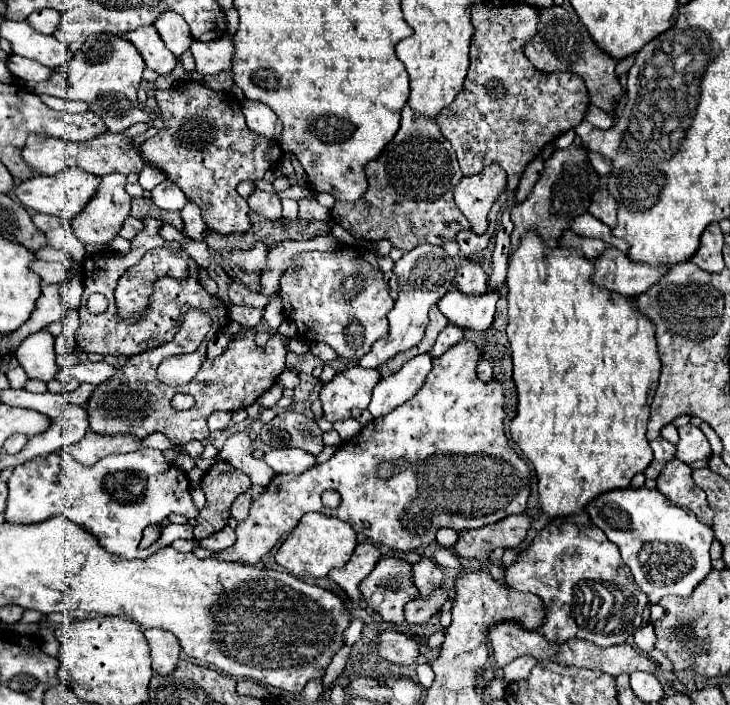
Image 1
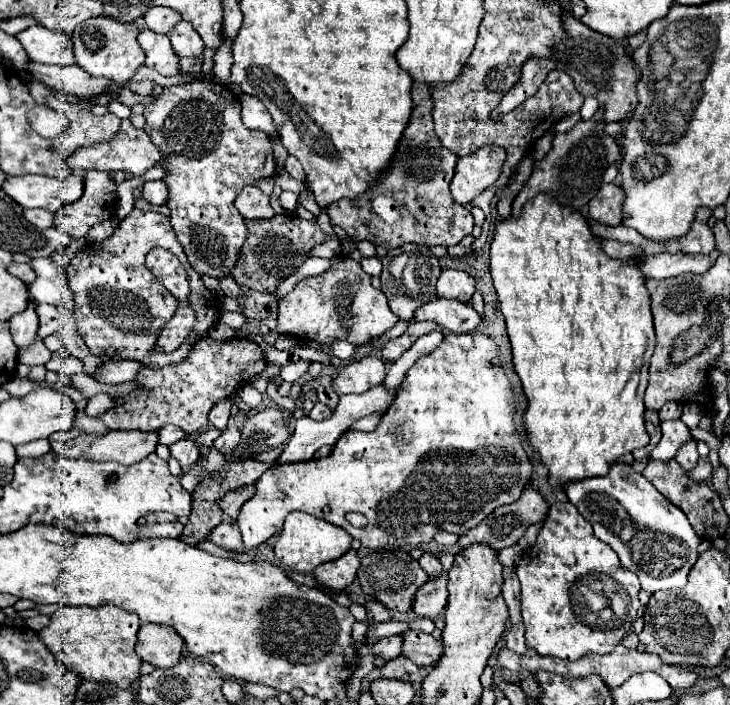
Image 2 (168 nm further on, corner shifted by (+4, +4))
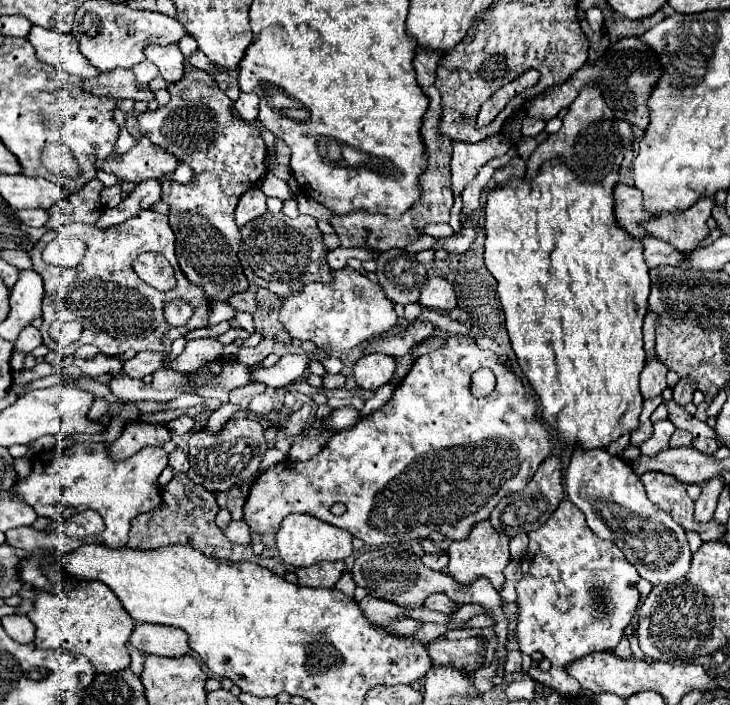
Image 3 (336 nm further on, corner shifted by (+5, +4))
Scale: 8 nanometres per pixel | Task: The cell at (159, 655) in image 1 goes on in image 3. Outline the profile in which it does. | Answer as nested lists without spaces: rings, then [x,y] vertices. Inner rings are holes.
[[[139,624],[131,634],[131,644],[141,652],[163,658],[179,658],[189,654],[185,632],[173,626]]]

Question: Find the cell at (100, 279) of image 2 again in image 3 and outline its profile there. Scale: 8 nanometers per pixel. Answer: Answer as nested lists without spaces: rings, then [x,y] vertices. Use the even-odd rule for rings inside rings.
[[[143,210],[143,212],[139,212],[137,216],[133,216],[133,218],[129,218],[127,222],[123,222],[123,224],[119,224],[119,226],[113,226],[113,228],[107,228],[107,232],[99,232],[97,228],[93,228],[93,226],[89,226],[89,224],[69,224],[69,226],[63,226],[63,228],[61,228],[59,232],[57,232],[57,230],[51,230],[51,232],[47,232],[47,234],[45,234],[45,236],[43,236],[43,238],[41,238],[41,240],[39,240],[39,242],[37,242],[35,246],[33,246],[33,250],[29,252],[29,256],[31,256],[31,260],[33,260],[33,264],[35,264],[35,270],[37,270],[37,272],[39,272],[41,276],[43,276],[43,280],[45,280],[45,298],[43,298],[43,326],[41,326],[39,330],[41,330],[41,334],[43,334],[43,340],[45,340],[45,344],[47,344],[47,346],[49,346],[51,350],[55,350],[55,342],[53,342],[53,340],[51,340],[51,336],[49,336],[49,326],[51,326],[51,324],[53,324],[55,320],[61,320],[61,322],[65,322],[65,320],[77,320],[77,322],[81,322],[81,324],[83,324],[83,332],[81,332],[81,338],[79,338],[79,340],[77,340],[77,342],[75,342],[73,346],[75,346],[75,348],[79,348],[79,346],[83,346],[83,344],[93,344],[93,346],[97,346],[97,348],[99,348],[99,350],[101,350],[103,354],[107,354],[107,356],[117,356],[117,354],[125,354],[127,350],[133,350],[133,352],[143,352],[143,350],[153,350],[153,352],[165,352],[165,354],[169,354],[169,352],[171,352],[171,344],[173,344],[173,340],[175,340],[175,338],[179,338],[179,336],[185,336],[187,332],[191,332],[191,330],[195,330],[195,328],[203,328],[203,326],[207,324],[207,318],[209,318],[209,300],[207,300],[207,296],[205,296],[205,290],[203,290],[203,288],[199,288],[197,284],[189,284],[189,280],[187,280],[187,276],[183,276],[183,272],[181,272],[181,268],[179,268],[179,262],[177,262],[177,256],[175,256],[175,236],[173,236],[173,230],[171,230],[171,228],[169,228],[169,224],[167,224],[167,216],[163,216],[163,214],[157,214],[157,212],[153,212],[153,210]],[[59,232],[63,232],[63,234],[67,234],[67,236],[75,236],[75,238],[81,238],[81,240],[83,240],[83,242],[87,244],[87,252],[85,252],[85,258],[83,258],[83,260],[81,260],[81,264],[77,264],[75,268],[53,268],[53,266],[49,266],[47,262],[43,262],[43,258],[41,258],[41,252],[43,252],[43,248],[45,248],[45,246],[47,246],[47,244],[49,244],[49,242],[51,242],[51,240],[53,240],[53,238],[55,238],[55,236],[59,234]],[[147,250],[155,250],[155,252],[161,252],[161,254],[163,254],[163,256],[165,256],[165,258],[167,258],[167,260],[169,260],[169,262],[173,264],[173,268],[175,268],[175,276],[177,276],[177,288],[173,288],[173,290],[169,290],[169,292],[159,292],[159,290],[155,290],[153,286],[149,286],[149,284],[145,284],[145,282],[143,282],[143,280],[141,280],[141,278],[139,278],[139,276],[135,274],[135,270],[133,270],[133,260],[135,260],[135,256],[139,256],[141,252],[147,252]],[[175,298],[181,298],[181,300],[185,300],[185,302],[187,302],[187,304],[189,304],[189,306],[193,308],[193,318],[191,318],[191,320],[189,320],[189,322],[187,322],[185,326],[179,326],[179,328],[177,328],[177,326],[171,326],[171,324],[167,324],[167,320],[165,320],[165,312],[163,312],[163,308],[165,308],[165,302],[171,302],[171,300],[175,300]]]

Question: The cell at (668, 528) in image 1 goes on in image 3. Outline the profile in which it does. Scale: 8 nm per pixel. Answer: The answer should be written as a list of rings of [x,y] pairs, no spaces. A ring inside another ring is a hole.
[[[575,448],[565,474],[565,492],[585,514],[589,528],[599,538],[609,538],[651,586],[669,584],[687,576],[691,568],[687,532],[647,498],[639,476],[623,458],[611,456],[607,450],[583,452]]]

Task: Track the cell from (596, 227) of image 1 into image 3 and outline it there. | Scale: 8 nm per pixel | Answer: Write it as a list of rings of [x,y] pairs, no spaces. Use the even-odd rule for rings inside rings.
[[[701,198],[697,200],[697,204],[693,204],[693,208],[687,208],[681,214],[661,216],[659,220],[651,220],[641,226],[651,236],[673,244],[679,252],[689,252],[709,236],[707,220],[713,206],[713,198]]]

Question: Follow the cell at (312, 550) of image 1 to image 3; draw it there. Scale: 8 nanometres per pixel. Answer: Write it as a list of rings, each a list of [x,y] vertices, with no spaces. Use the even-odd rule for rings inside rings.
[[[289,514],[277,532],[277,548],[281,554],[281,560],[291,568],[311,566],[315,562],[323,560],[345,560],[353,552],[353,536],[345,530],[339,530],[335,526],[329,526],[323,520],[317,520],[309,514]]]

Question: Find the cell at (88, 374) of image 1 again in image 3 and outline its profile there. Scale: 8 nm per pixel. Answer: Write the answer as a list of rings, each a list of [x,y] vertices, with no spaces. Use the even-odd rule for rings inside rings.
[[[139,352],[131,360],[123,362],[123,374],[129,378],[143,378],[145,374],[153,374],[163,366],[165,354],[159,352]]]

